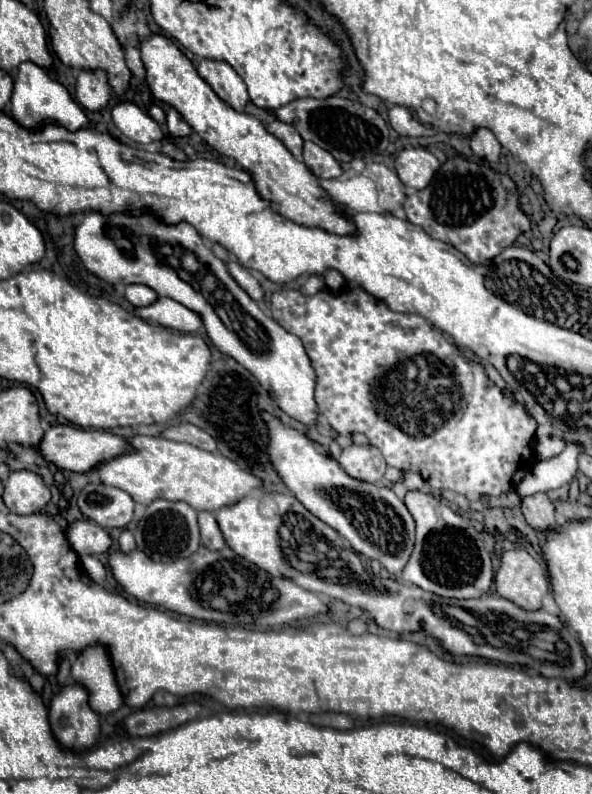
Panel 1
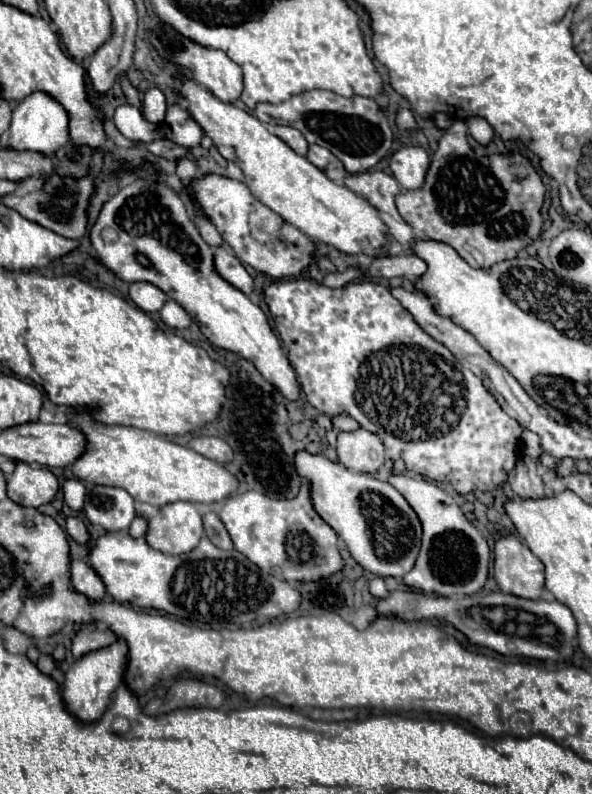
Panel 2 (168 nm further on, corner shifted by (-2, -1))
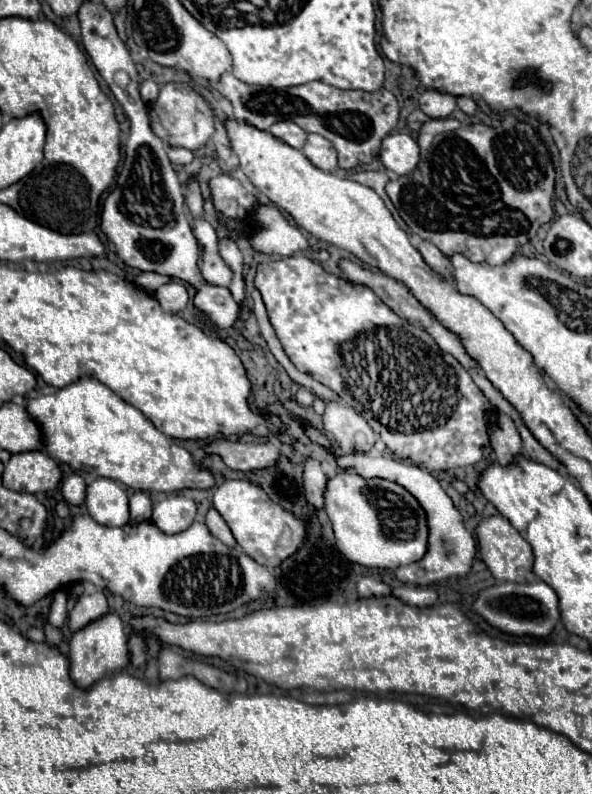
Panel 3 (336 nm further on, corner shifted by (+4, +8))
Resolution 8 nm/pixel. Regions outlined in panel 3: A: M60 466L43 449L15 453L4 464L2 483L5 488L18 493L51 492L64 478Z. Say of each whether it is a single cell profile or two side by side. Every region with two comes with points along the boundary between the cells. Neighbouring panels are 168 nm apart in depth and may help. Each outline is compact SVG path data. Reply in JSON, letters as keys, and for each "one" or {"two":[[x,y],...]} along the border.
{"A":"one"}

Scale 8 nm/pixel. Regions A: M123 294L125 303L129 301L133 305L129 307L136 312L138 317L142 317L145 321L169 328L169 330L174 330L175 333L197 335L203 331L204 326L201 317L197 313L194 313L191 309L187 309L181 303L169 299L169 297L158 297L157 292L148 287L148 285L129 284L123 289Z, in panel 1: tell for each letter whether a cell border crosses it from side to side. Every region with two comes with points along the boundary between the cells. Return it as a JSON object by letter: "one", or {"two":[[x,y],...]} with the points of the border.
{"A":{"two":[[158,298],[146,306],[133,309]]}}

